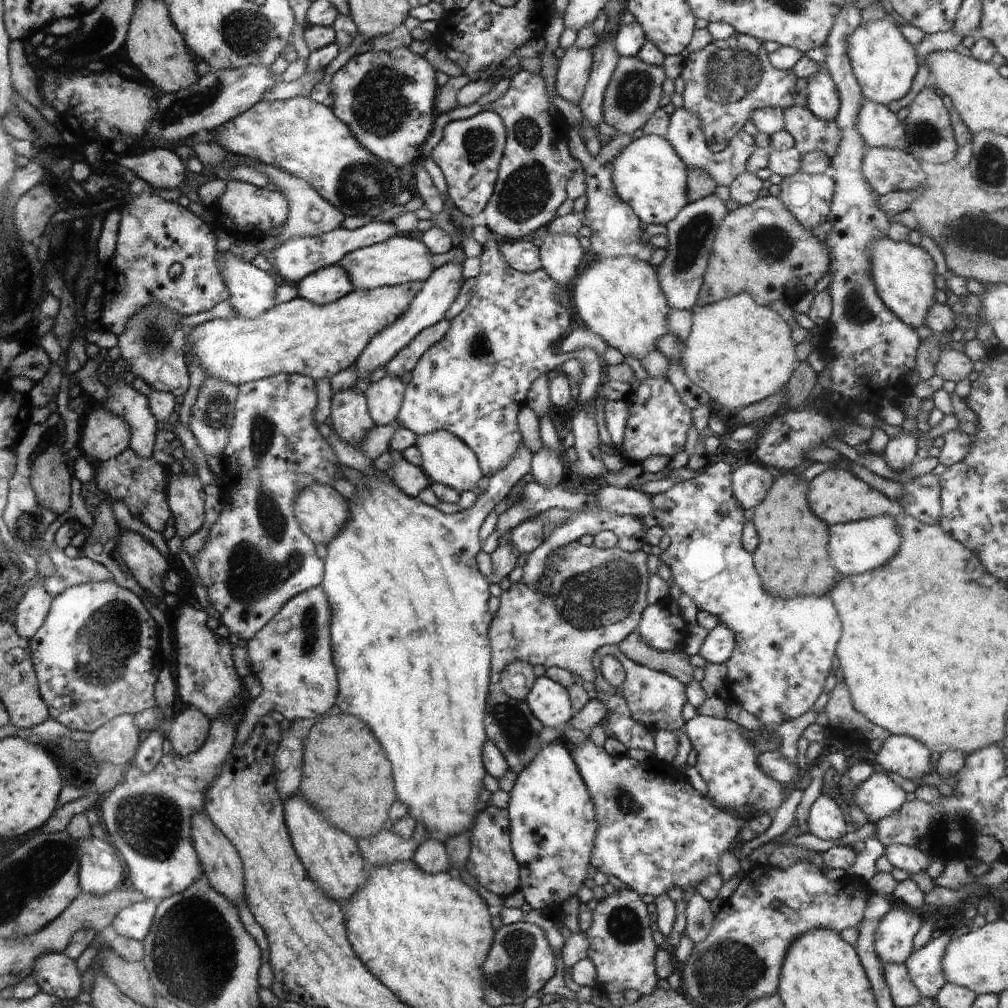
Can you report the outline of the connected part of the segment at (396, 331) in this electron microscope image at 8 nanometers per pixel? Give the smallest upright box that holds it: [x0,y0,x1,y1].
[356,262,468,378]

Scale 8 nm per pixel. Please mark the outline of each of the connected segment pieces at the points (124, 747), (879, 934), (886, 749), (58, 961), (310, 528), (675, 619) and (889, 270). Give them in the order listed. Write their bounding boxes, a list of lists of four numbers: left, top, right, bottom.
[[84,714,138,765],[874,908,923,964],[872,735,936,785],[32,953,82,1001],[294,485,350,544],[638,596,688,652],[870,236,936,329]]

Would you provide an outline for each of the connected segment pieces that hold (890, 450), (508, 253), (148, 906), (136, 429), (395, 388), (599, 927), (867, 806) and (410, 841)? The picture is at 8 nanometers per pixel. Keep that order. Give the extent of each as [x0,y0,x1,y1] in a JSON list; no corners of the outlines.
[[883,431,920,471],[498,239,541,273],[113,899,157,941],[104,386,161,458],[365,374,405,426],[584,889,659,995],[850,772,907,824],[358,825,418,865]]

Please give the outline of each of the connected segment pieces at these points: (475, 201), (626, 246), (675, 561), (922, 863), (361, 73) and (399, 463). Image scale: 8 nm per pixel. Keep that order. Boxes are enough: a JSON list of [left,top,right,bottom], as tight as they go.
[[431,110,506,217],[568,130,654,262],[652,462,841,732],[885,844,930,876],[329,47,439,169],[386,452,429,498]]

